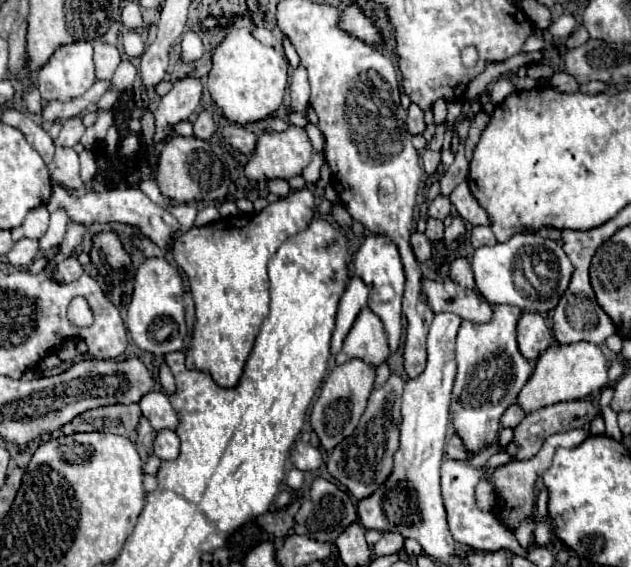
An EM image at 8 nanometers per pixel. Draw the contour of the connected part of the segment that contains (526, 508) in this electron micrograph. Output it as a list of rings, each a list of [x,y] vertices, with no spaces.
[[[577,428],[577,430],[569,430],[569,432],[561,432],[561,434],[553,434],[551,438],[547,438],[547,442],[541,446],[541,450],[537,452],[535,458],[527,460],[527,462],[519,462],[519,460],[513,460],[501,468],[497,468],[493,472],[493,484],[495,484],[495,490],[499,494],[499,508],[497,508],[497,514],[499,514],[499,520],[509,528],[513,530],[523,518],[531,516],[535,512],[535,494],[533,494],[533,488],[535,488],[535,480],[551,466],[551,458],[555,454],[555,450],[559,446],[563,448],[575,448],[579,446],[585,438],[589,436],[587,430],[583,428]]]

